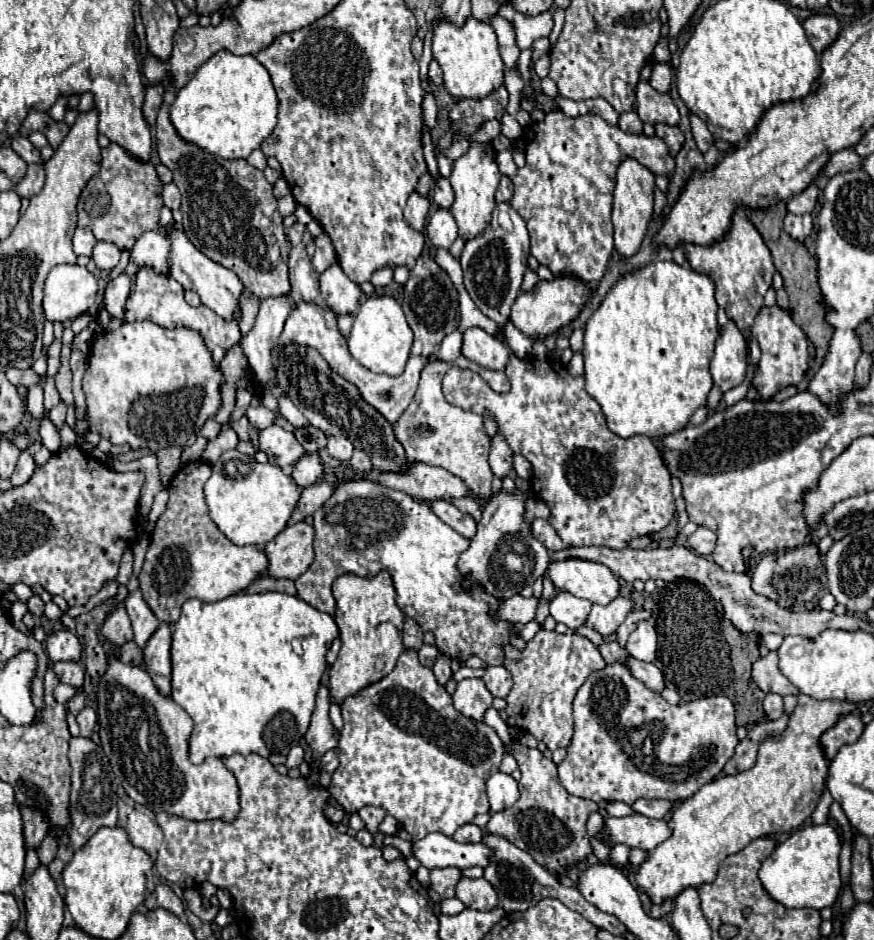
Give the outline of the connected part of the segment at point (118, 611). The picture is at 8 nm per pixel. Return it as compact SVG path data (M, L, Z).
M118 603L118 607L108 613L106 623L102 625L102 635L114 645L124 645L126 641L132 639L130 617L128 617L128 613L126 613L122 603Z

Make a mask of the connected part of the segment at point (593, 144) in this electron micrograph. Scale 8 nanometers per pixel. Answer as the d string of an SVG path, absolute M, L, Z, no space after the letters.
M560 109L546 115L538 125L532 123L526 135L526 165L514 175L512 209L526 221L530 233L530 253L540 265L548 265L554 277L570 275L584 283L598 283L608 267L614 251L612 239L612 193L616 185L616 169L620 161L632 157L648 167L654 175L672 175L676 161L668 151L668 145L660 137L648 137L642 133L626 133L618 125L608 125L602 117L566 117Z

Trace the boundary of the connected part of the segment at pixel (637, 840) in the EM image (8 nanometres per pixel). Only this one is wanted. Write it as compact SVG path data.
M638 813L620 819L608 817L604 827L608 829L608 839L612 843L624 843L628 847L640 847L646 851L652 851L672 835L666 819L650 819Z

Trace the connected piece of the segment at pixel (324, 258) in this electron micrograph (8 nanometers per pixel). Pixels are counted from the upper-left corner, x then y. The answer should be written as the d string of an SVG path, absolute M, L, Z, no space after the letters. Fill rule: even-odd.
M322 233L320 237L316 237L316 251L312 257L312 265L318 273L322 273L326 267L330 267L334 263L334 245L330 241L330 237L326 233Z

